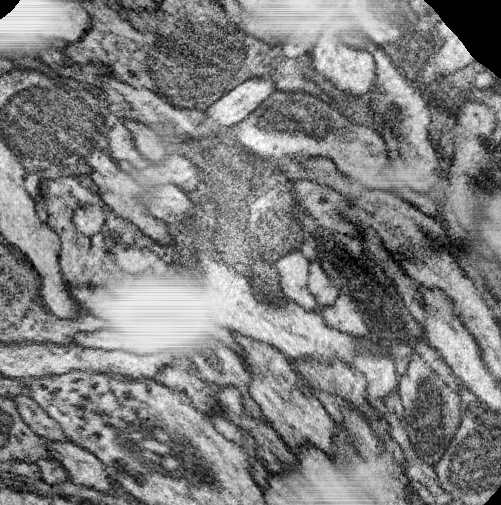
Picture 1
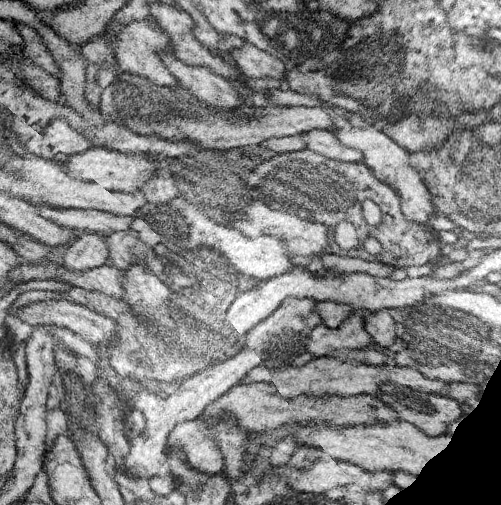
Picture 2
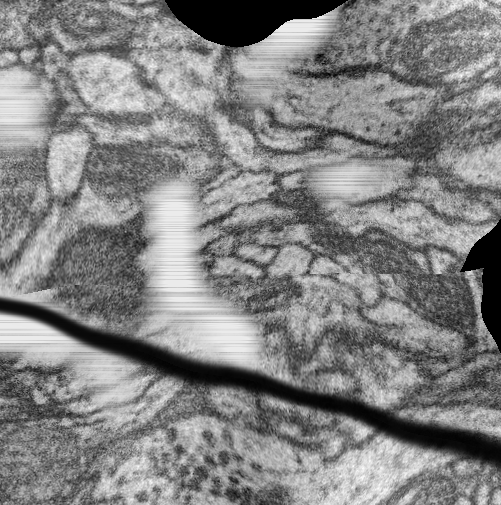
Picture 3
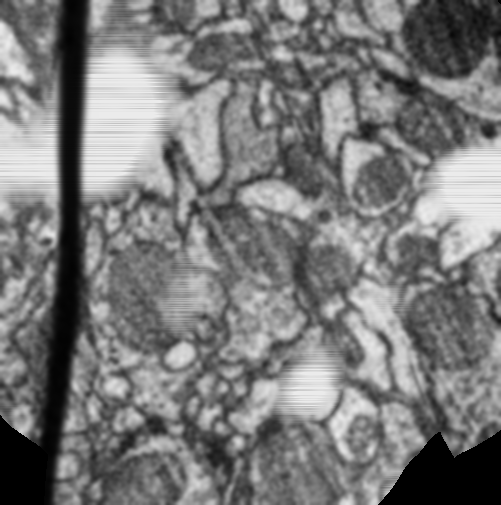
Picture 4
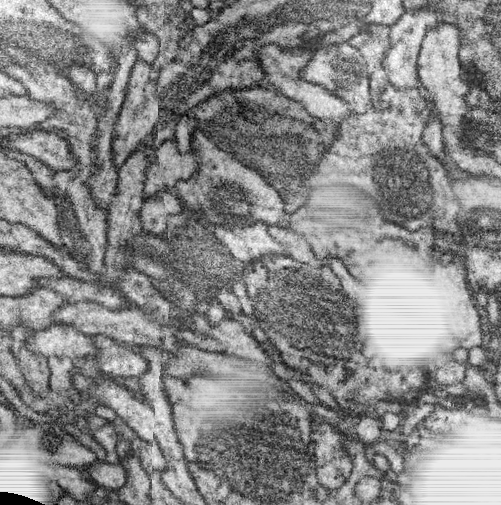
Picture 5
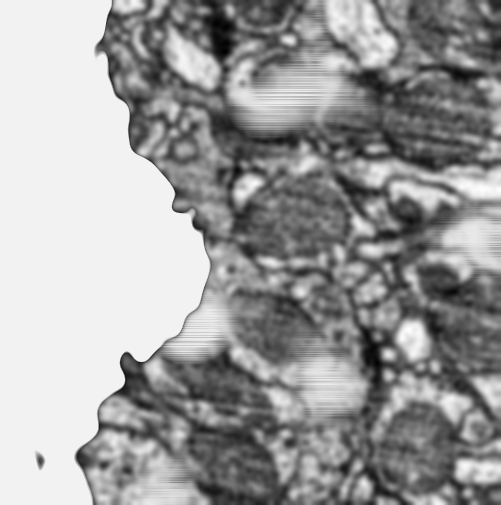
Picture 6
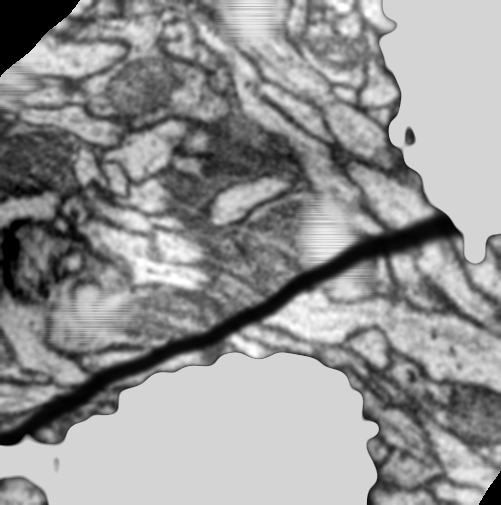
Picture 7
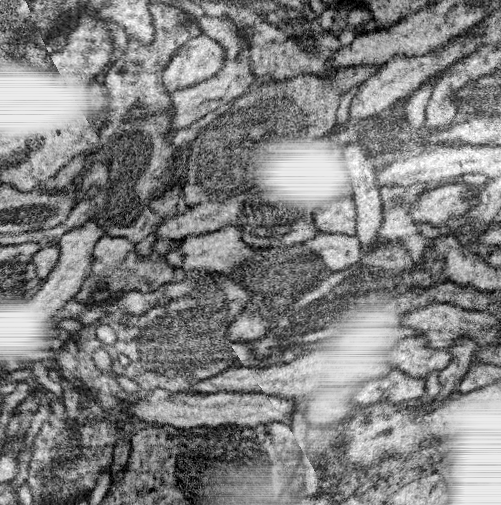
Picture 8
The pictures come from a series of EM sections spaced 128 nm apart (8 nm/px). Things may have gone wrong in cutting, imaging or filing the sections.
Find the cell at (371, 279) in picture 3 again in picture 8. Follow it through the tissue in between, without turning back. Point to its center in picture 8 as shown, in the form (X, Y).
(439, 205)

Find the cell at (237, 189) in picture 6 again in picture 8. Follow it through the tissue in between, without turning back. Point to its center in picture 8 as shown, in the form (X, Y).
(133, 162)

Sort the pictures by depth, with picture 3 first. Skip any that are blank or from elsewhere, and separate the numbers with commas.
3, 1, 7, 2, 8, 5, 4, 6

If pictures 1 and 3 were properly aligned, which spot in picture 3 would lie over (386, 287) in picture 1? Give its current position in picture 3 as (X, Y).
(323, 220)

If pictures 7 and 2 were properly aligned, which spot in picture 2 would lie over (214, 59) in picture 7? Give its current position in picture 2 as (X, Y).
(286, 470)

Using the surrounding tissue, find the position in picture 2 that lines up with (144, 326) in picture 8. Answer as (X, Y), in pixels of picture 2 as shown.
(328, 217)

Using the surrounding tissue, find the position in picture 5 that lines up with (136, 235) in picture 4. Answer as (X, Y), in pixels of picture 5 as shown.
(254, 280)

